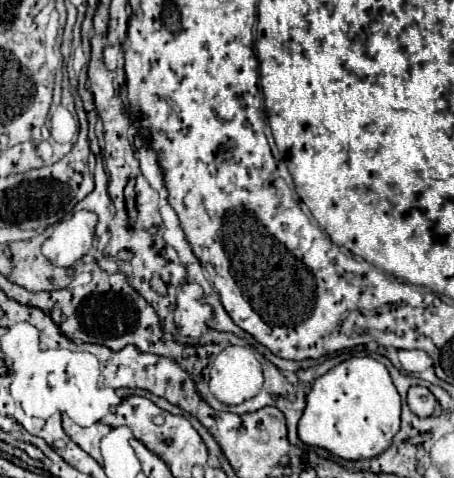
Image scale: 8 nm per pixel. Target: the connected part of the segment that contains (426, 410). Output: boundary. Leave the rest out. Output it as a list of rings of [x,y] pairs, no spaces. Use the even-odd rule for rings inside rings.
[[[412,386],[412,388],[408,390],[406,402],[408,402],[410,410],[412,410],[414,414],[418,414],[420,418],[430,416],[430,414],[434,414],[434,410],[436,410],[436,398],[434,398],[434,396],[430,394],[430,390],[424,388],[424,386]]]

